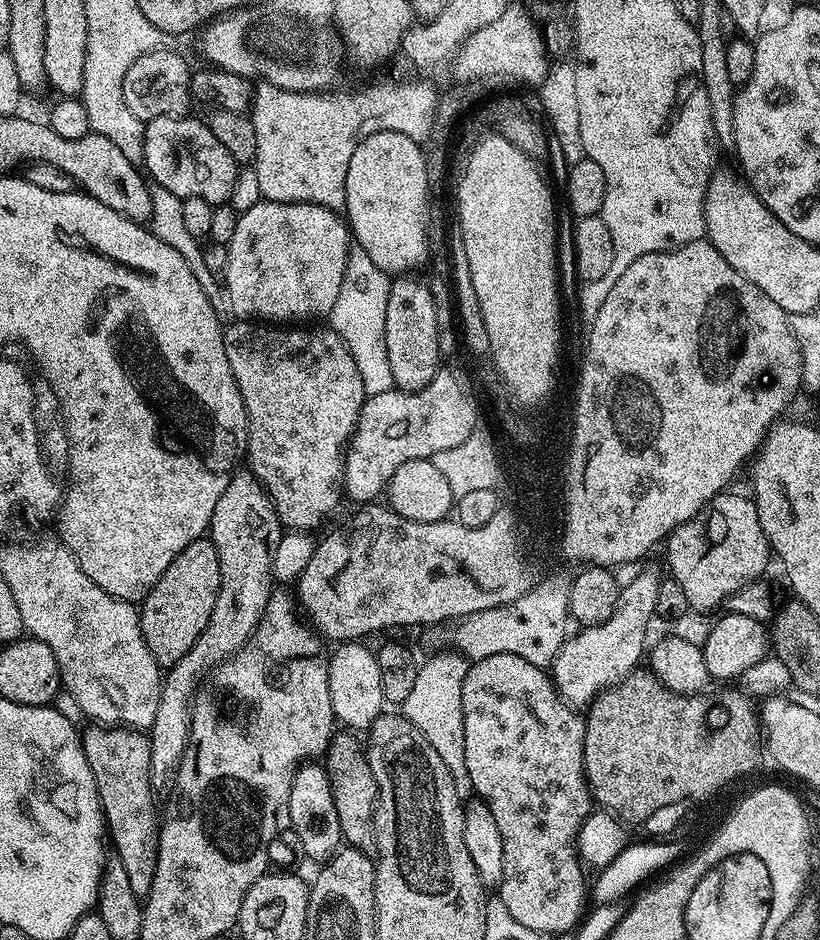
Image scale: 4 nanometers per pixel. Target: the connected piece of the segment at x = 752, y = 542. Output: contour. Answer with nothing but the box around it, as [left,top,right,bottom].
[667,490,770,612]

